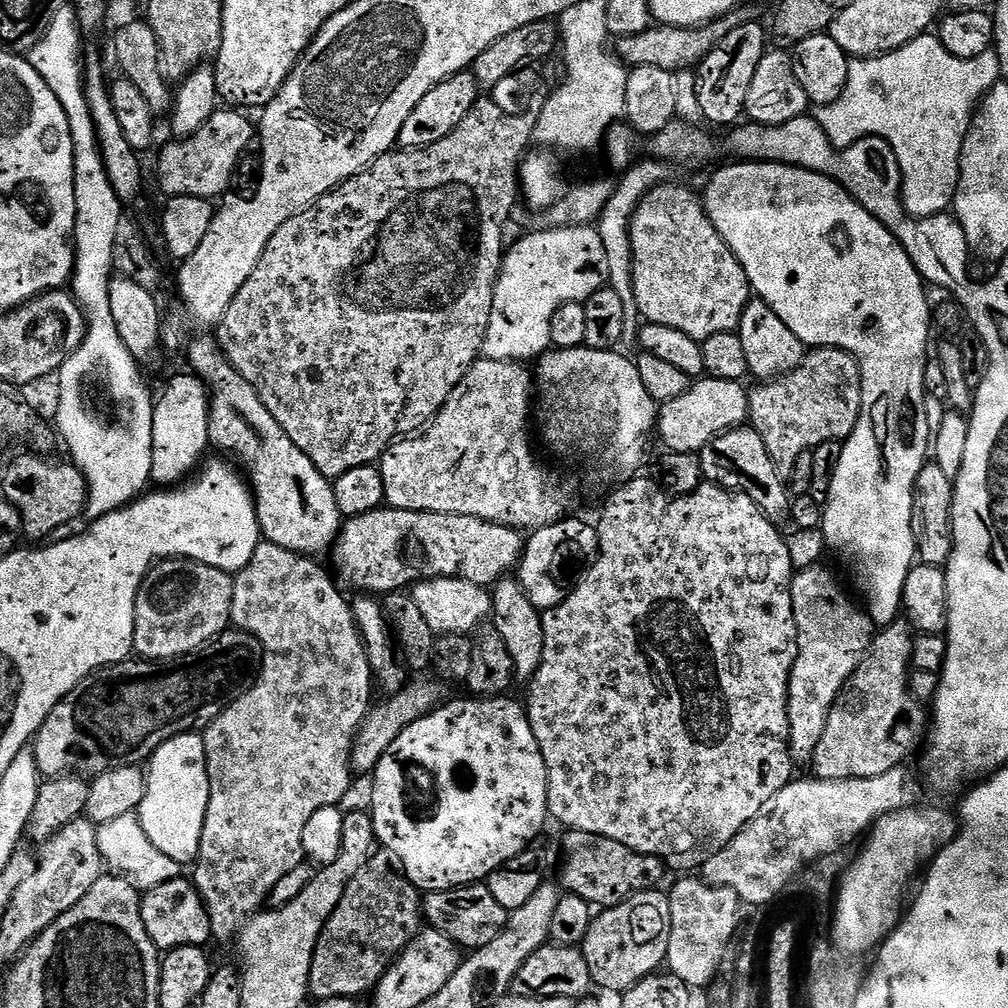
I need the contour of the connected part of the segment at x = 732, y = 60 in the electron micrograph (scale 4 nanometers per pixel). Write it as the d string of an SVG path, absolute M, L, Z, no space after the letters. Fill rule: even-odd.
M749 22L726 34L720 47L698 65L698 71L695 73L696 94L705 121L732 126L740 120L739 116L745 115L746 94L750 94L750 82L754 82L754 70L758 70L758 62L762 62L764 53L769 47L767 44L768 36L764 33L760 22Z

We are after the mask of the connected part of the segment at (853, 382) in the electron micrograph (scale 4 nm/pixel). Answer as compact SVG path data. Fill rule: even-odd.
M812 348L790 374L755 386L748 393L748 420L752 429L762 434L762 442L766 442L766 450L770 450L781 474L791 473L803 451L812 451L822 442L847 440L860 417L860 367L841 348Z

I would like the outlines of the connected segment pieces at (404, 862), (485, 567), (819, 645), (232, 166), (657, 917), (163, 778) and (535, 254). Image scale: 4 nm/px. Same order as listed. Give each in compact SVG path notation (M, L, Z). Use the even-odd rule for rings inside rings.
M467 698L468 700L452 700L441 703L439 706L427 712L418 722L410 722L394 742L382 754L375 768L370 773L372 779L372 808L370 815L373 822L375 839L380 844L384 843L394 855L400 859L399 867L402 869L413 886L419 888L421 893L437 892L438 890L450 890L451 888L462 888L466 884L479 884L487 881L492 872L498 871L504 865L510 863L518 854L522 854L528 847L537 842L536 835L544 828L544 823L549 823L548 814L548 775L546 774L546 762L540 753L538 742L534 738L534 730L528 721L527 711L520 708L509 698ZM416 788L428 788L432 796L436 796L436 806L426 806L426 824L416 822L416 809L410 810L414 803Z
M381 506L361 516L345 519L336 535L336 543L330 549L330 557L336 567L335 579L345 589L353 588L356 594L391 594L420 580L433 580L439 576L494 586L519 565L525 543L525 537L517 529L473 516L445 516L443 512L415 512Z
M819 564L797 571L791 584L798 654L788 683L788 751L796 762L811 761L838 694L863 662L874 635L867 613L848 598L835 576L824 567Z
M217 110L192 136L173 139L160 152L156 172L160 175L160 188L165 197L193 196L203 200L220 198L229 191L232 175L244 156L244 151L254 144L254 124L240 110Z
M663 891L635 892L629 900L603 909L593 915L592 925L590 930L586 930L582 945L593 985L615 994L627 992L642 978L661 971L668 959L669 940L670 904Z
M181 732L153 752L146 764L144 797L138 809L146 838L166 858L188 866L200 855L202 826L210 802L210 778L206 766L206 746L200 732Z
M569 224L567 228L558 228L555 226L545 227L545 232L529 231L525 234L514 247L507 249L504 253L504 259L500 265L500 277L496 279L496 289L494 290L494 306L490 310L490 326L486 330L484 339L483 359L486 360L515 360L517 362L535 361L552 348L552 339L550 338L550 318L554 318L554 313L558 311L558 306L566 302L583 302L590 298L599 288L605 287L608 276L608 248L604 245L604 240L600 237L599 227L590 224Z

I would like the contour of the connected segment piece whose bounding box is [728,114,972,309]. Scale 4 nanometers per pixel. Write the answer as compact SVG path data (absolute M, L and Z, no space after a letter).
M810 114L782 124L743 124L732 130L734 132L728 142L729 148L739 155L739 159L794 165L838 181L864 210L878 218L894 234L925 283L954 294L955 303L964 309L966 294L972 292L972 255L965 231L955 215L948 212L928 218L913 218L909 215L902 198L901 166L886 139L867 136L849 147L836 148L821 124Z

